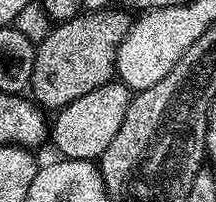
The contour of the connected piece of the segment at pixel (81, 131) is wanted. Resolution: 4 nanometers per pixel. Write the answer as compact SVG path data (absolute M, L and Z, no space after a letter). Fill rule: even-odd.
M110 83L103 87L95 87L95 91L87 91L87 95L79 95L62 109L56 110L51 121L51 145L62 153L60 156L69 161L96 162L107 151L111 139L119 132L123 124L123 115L127 115L127 107L131 100L131 90L120 83Z

